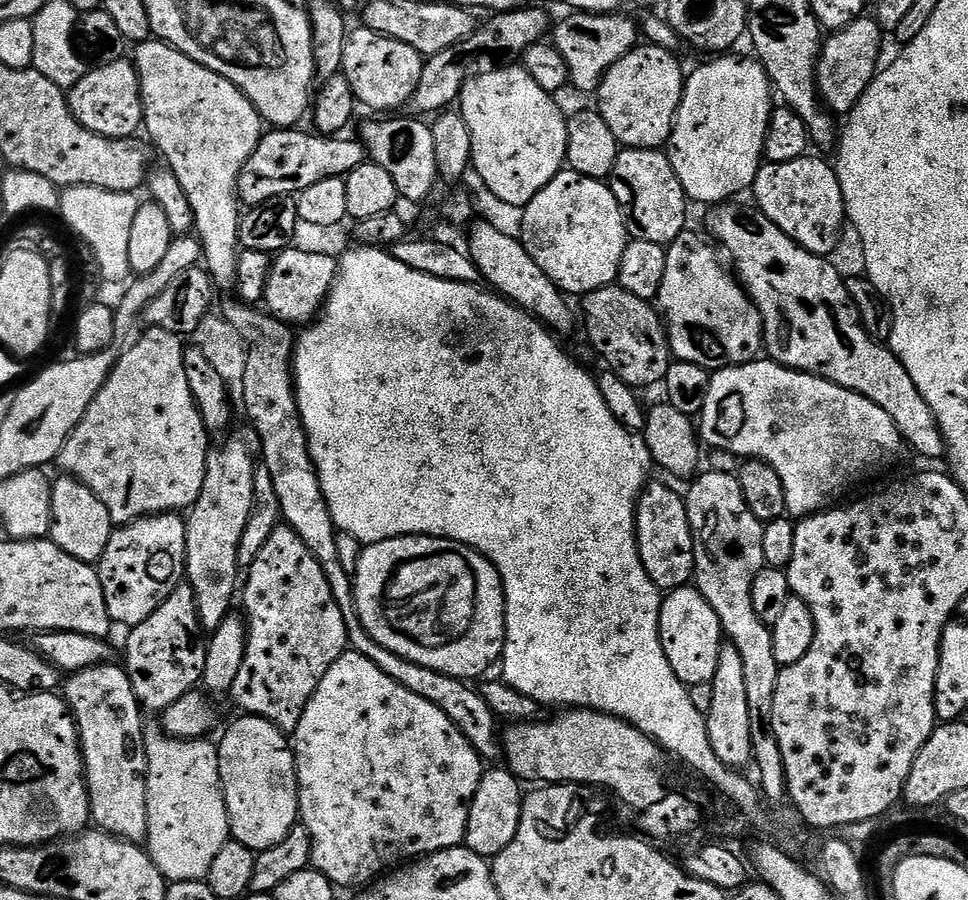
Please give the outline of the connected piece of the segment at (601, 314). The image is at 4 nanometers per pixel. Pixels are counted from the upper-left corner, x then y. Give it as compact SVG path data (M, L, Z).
M619 286L589 292L583 297L582 303L584 303L584 328L588 331L588 340L592 343L593 350L612 367L609 368L611 375L629 384L633 390L648 388L651 384L659 385L668 373L669 364L674 360L668 346L668 334L661 313L649 301L638 298Z

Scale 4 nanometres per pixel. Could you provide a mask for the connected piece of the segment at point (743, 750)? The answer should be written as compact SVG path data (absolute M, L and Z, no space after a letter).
M721 643L718 654L718 670L714 670L711 684L714 686L714 702L706 714L706 719L710 742L714 746L714 754L718 754L718 758L722 758L722 762L729 768L743 769L745 767L743 764L751 765L753 763L752 743L750 742L750 709L746 703L746 677L742 667L742 658L733 644Z

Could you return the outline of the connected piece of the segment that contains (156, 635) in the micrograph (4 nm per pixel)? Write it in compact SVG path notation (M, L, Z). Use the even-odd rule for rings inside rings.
M180 583L146 622L131 629L127 635L128 649L122 664L128 669L130 686L134 686L141 709L162 714L174 706L182 694L193 691L203 681L208 645L191 584Z

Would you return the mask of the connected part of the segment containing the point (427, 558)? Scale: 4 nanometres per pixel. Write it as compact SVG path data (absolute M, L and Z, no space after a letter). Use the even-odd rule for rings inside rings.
M399 536L367 545L360 553L359 562L356 563L352 588L353 598L356 600L357 616L370 638L374 642L380 643L386 650L390 650L412 663L417 663L418 666L429 667L430 670L453 676L454 679L460 681L472 682L475 681L472 680L475 676L483 677L485 675L483 672L495 660L497 663L501 659L504 650L504 587L495 566L481 552L467 548L465 544L459 544L453 540L443 540L437 536Z

